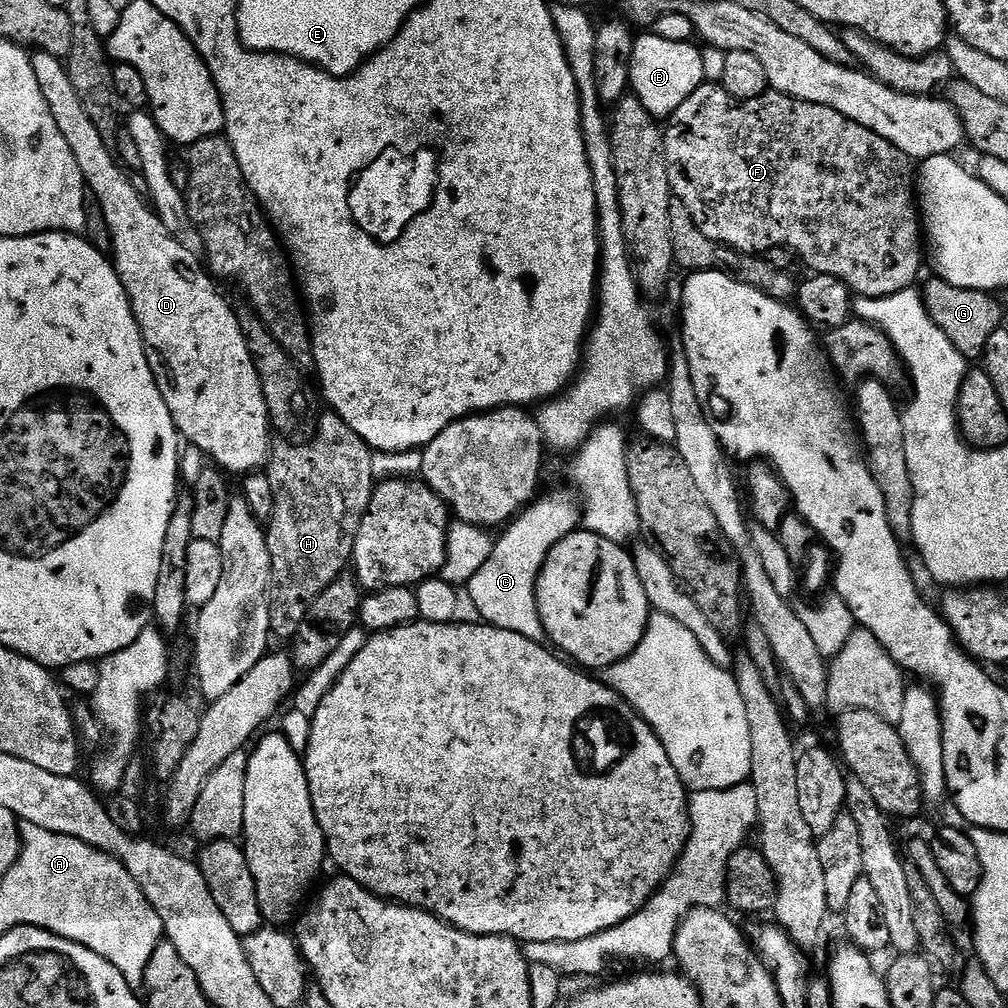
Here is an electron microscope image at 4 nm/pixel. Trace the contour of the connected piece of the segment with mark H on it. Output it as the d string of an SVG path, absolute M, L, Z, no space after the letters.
M327 415L319 417L318 431L311 440L277 443L270 453L270 463L266 468L274 492L274 512L267 529L274 585L272 636L281 636L288 641L304 627L316 599L345 575L374 491L373 449L358 434L354 434L350 426L346 426L342 417Z

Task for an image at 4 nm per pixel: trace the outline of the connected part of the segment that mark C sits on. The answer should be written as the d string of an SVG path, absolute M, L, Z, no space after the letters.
M556 492L546 500L542 498L533 503L503 533L505 536L496 540L490 558L486 558L486 566L482 566L482 570L478 570L478 574L468 581L466 591L480 615L477 617L483 623L522 634L522 638L530 638L530 642L545 643L544 627L536 601L536 584L554 546L581 527L581 505L577 497L569 492Z

